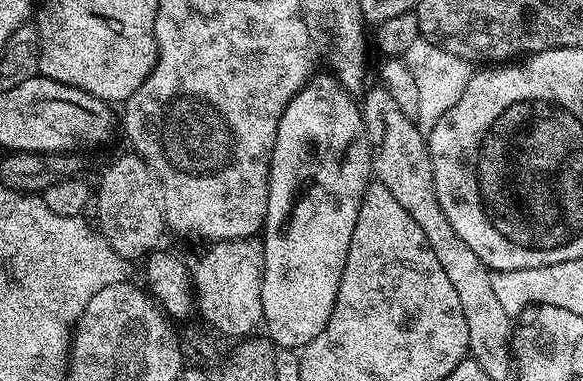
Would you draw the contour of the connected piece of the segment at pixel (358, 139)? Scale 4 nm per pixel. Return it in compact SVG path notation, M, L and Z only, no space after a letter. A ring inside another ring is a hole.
M328 73L314 74L301 90L283 109L283 117L279 121L279 129L275 137L275 149L269 162L269 196L267 197L267 213L263 228L263 242L265 244L265 268L263 269L263 327L268 338L277 344L278 348L294 347L300 349L307 346L327 325L333 312L335 297L339 293L339 281L343 277L343 265L347 261L347 249L351 245L351 233L355 233L355 221L359 217L359 205L363 201L363 193L371 182L371 157L369 156L369 142L364 129L364 117L358 100L350 92L343 91L337 80Z

